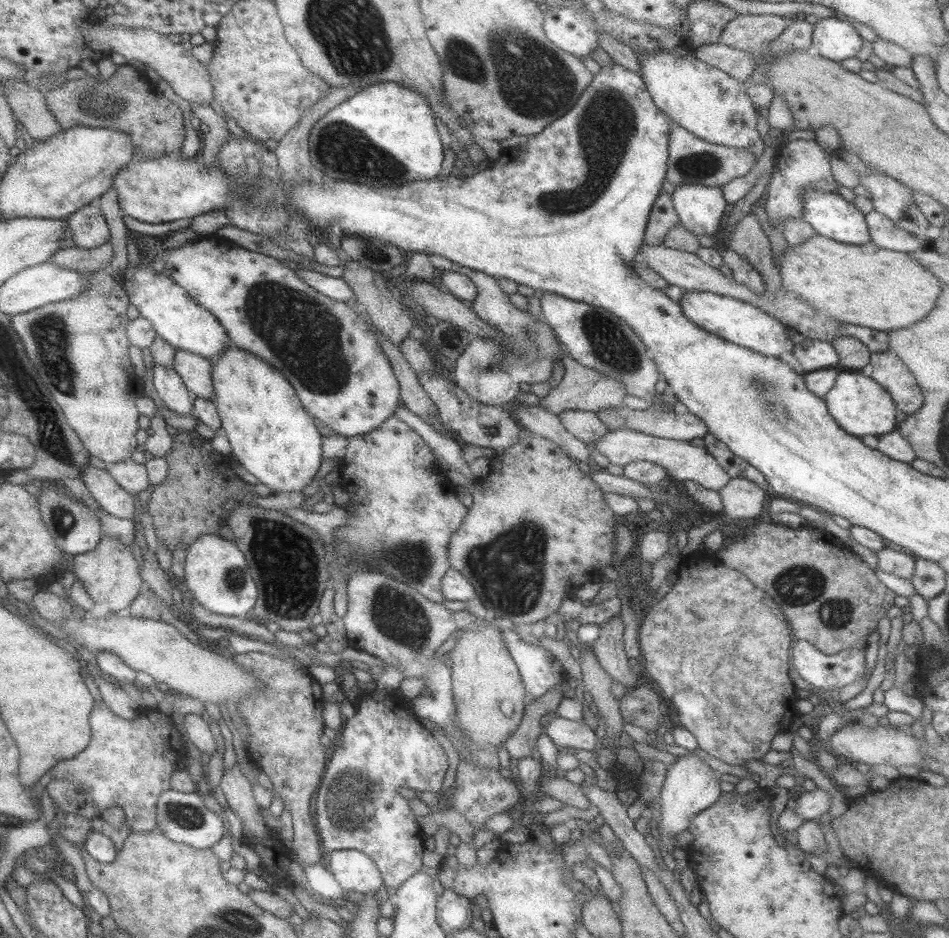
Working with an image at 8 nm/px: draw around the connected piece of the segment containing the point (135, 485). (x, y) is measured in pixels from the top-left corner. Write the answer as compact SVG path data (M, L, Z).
M132 458L107 463L105 469L126 492L132 495L137 495L149 486L149 474L145 464L136 463Z

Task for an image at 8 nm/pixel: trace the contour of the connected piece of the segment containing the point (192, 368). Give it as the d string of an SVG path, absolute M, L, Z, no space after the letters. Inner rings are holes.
M177 349L172 367L196 397L213 400L212 365L210 359L184 349Z

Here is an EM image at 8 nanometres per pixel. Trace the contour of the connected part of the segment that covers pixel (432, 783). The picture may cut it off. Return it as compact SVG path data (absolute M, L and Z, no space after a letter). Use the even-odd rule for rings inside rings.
M369 692L364 693L365 696L356 702L354 716L345 720L336 743L331 745L330 762L317 790L315 823L325 854L344 849L365 852L377 864L383 884L393 893L416 872L424 869L423 854L426 851L425 835L416 825L408 799L402 797L398 790L412 788L441 794L449 762L444 747L434 738L429 726L411 711L408 699L388 693L377 702Z

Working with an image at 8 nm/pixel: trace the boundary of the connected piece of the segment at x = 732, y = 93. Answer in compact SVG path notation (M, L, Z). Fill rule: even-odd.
M678 46L668 52L654 54L639 51L638 49L634 51L639 60L639 75L642 77L643 82L646 83L646 88L654 104L667 114L673 124L685 128L701 140L726 145L727 147L750 150L756 156L756 160L762 156L762 152L767 146L756 129L759 109L751 101L747 93L747 83L740 82L727 72L702 62L695 55L694 49L685 46Z

